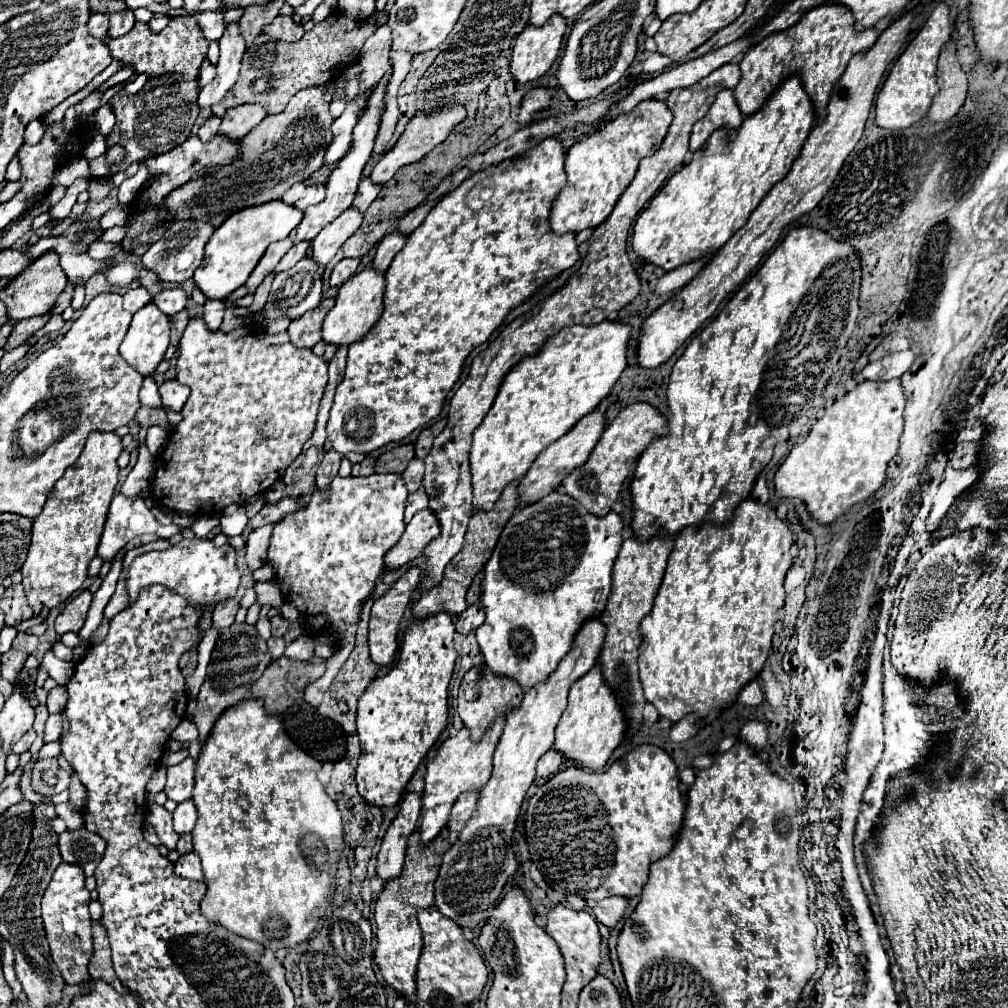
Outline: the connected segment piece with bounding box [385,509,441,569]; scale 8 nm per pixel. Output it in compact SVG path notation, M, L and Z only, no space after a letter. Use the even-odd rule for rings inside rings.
M423 509L415 513L413 519L407 523L407 529L401 535L401 539L385 555L385 567L399 569L411 559L419 557L423 549L429 545L429 541L439 535L439 531L441 529L437 527L437 515L433 515L433 511Z

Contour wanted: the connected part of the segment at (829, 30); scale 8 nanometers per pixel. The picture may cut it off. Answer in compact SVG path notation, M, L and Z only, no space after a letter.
M823 3L803 13L803 17L789 29L771 33L765 39L757 41L753 47L749 47L749 51L745 51L739 63L741 79L733 89L741 113L743 115L755 113L769 99L769 95L779 87L781 79L797 73L803 79L803 87L809 93L817 109L817 115L823 117L831 87L843 75L849 59L855 53L867 51L879 37L875 27L865 31L855 31L853 23L855 19L845 5Z

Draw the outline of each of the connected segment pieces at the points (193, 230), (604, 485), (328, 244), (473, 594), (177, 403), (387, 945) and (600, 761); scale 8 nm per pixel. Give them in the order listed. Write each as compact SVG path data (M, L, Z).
M179 221L175 223L171 229L165 231L165 235L153 243L143 259L143 267L151 269L157 273L157 277L161 281L173 281L173 283L183 283L185 279L193 277L193 271L199 267L201 259L203 259L203 247L209 241L209 237L213 235L213 227L209 227L209 223L205 221Z
M633 403L629 407L625 407L603 431L601 439L597 441L595 449L591 451L589 459L577 467L575 471L571 471L563 483L559 485L559 489L563 493L567 493L569 497L577 499L589 513L593 515L607 515L607 511L611 511L613 501L619 497L621 493L621 485L623 481L629 477L635 461L639 459L639 455L645 451L645 447L659 435L665 435L665 419L661 417L661 413L651 407L649 403Z
M347 209L333 223L323 227L321 233L313 239L313 247L311 247L313 261L319 267L325 267L341 249L341 245L359 229L361 221L363 221L363 215L359 211Z
M475 577L468 588L466 601L468 605L474 604L479 600L479 597L481 596L481 583L482 578L481 577Z
M169 379L159 387L159 393L163 399L163 407L169 407L173 411L181 411L185 399L189 397L189 387L181 387L175 379Z
M415 829L407 843L407 855L403 863L403 871L397 879L385 883L377 903L375 903L375 923L377 923L377 949L375 963L383 979L399 993L405 995L411 1003L415 1003L415 969L419 961L419 953L423 949L421 929L417 923L417 909L433 905L435 899L435 879L439 875L441 859L449 849L447 829L443 829L431 843L421 843L419 831Z
M595 663L595 667L577 679L569 691L569 705L559 719L553 749L561 751L567 759L579 761L581 767L601 771L623 737L625 715L621 715L621 705L613 699L613 691L605 687L605 679L601 679L601 663Z

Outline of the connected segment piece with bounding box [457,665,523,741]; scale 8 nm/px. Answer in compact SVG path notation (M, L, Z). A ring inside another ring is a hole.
M485 665L473 667L465 673L461 687L459 687L459 701L457 701L457 713L463 719L463 725L471 731L473 741L479 741L483 731L493 723L493 719L499 713L509 713L513 711L523 699L521 687L513 683L511 679L505 679L501 675L493 675Z

